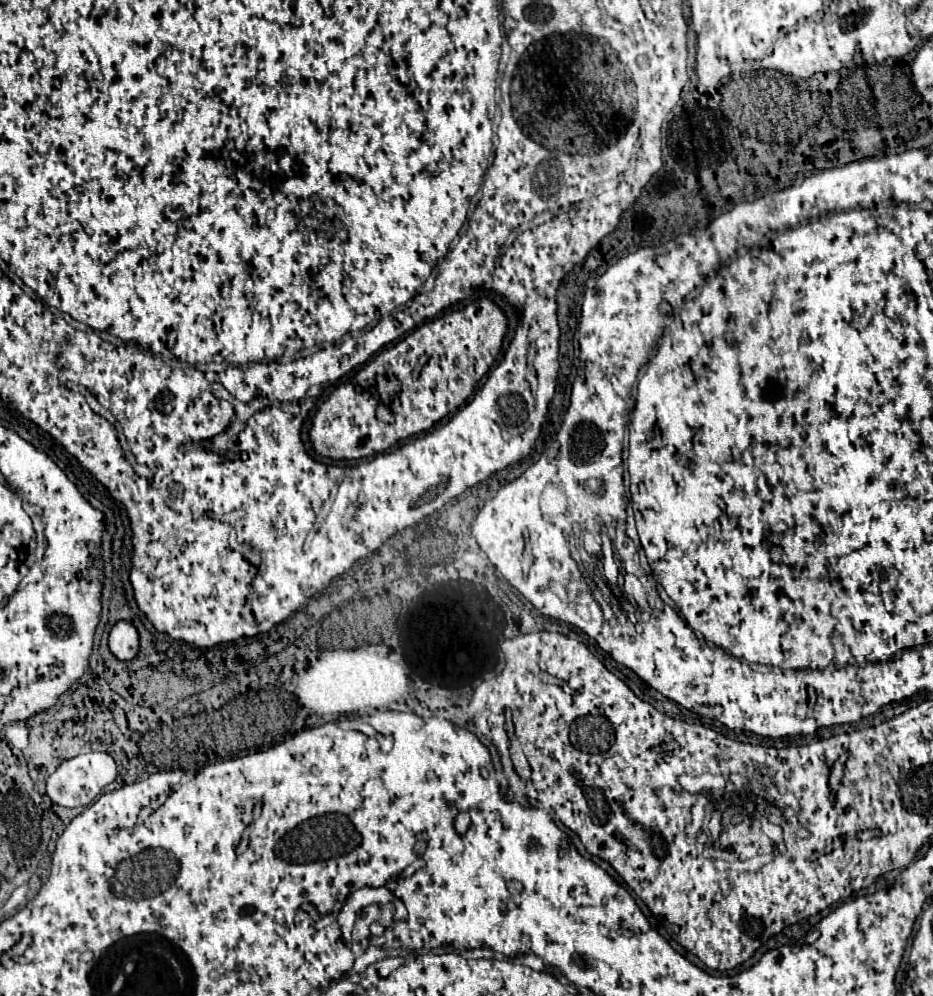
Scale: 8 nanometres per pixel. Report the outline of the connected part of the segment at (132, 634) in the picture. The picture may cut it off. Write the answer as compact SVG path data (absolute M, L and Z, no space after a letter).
M118 621L110 631L108 645L110 645L110 651L118 659L122 659L122 661L134 659L138 655L138 651L140 651L138 629L130 621Z

